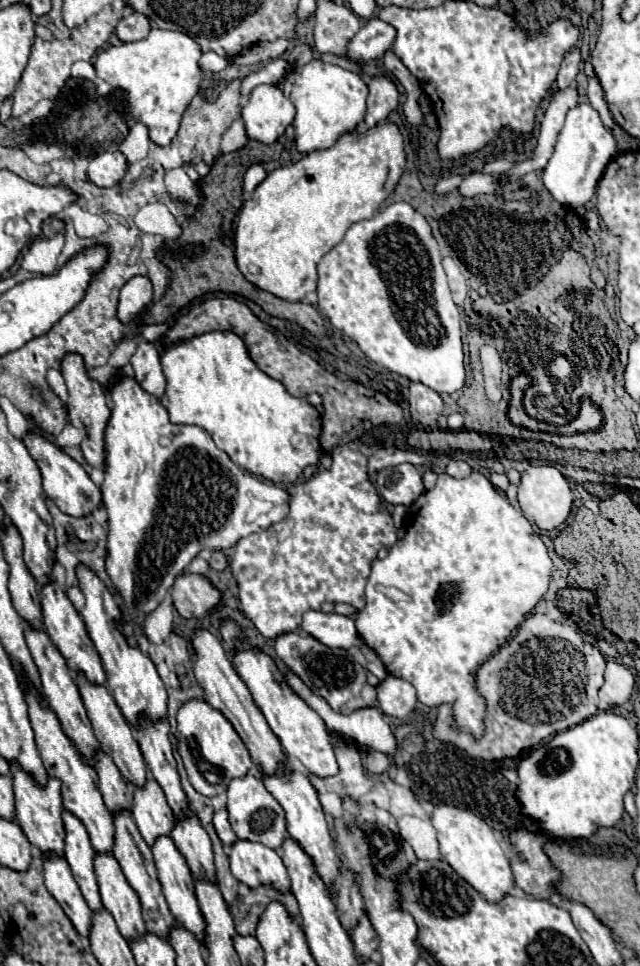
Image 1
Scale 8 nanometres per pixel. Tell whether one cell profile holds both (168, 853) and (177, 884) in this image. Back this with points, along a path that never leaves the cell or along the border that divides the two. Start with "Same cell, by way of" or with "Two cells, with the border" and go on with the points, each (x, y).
Same cell, by way of (179, 877)

